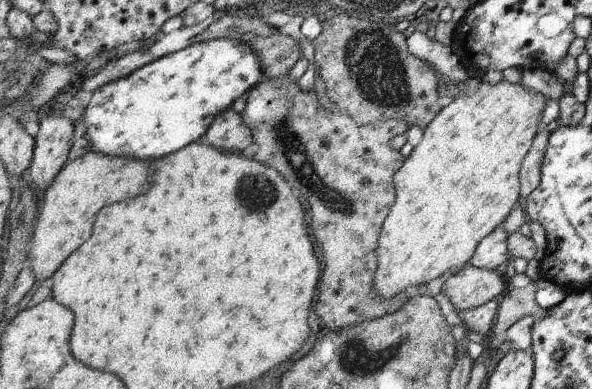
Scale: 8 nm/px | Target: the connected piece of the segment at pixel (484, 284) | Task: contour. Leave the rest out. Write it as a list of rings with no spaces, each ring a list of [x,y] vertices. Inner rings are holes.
[[[469,265],[466,270],[449,278],[441,293],[447,295],[455,310],[472,309],[497,298],[507,288],[507,277],[495,269]]]

